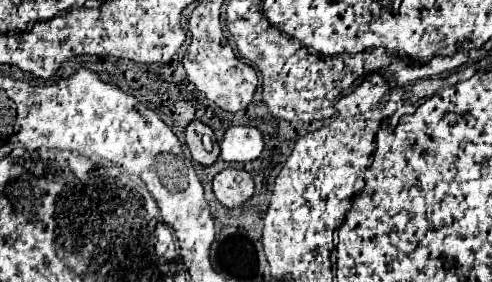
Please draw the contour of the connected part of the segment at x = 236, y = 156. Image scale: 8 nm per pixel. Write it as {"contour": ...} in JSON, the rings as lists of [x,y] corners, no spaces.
{"contour":[[[232,126],[220,140],[220,158],[226,162],[250,162],[264,148],[262,134],[254,126]]]}

